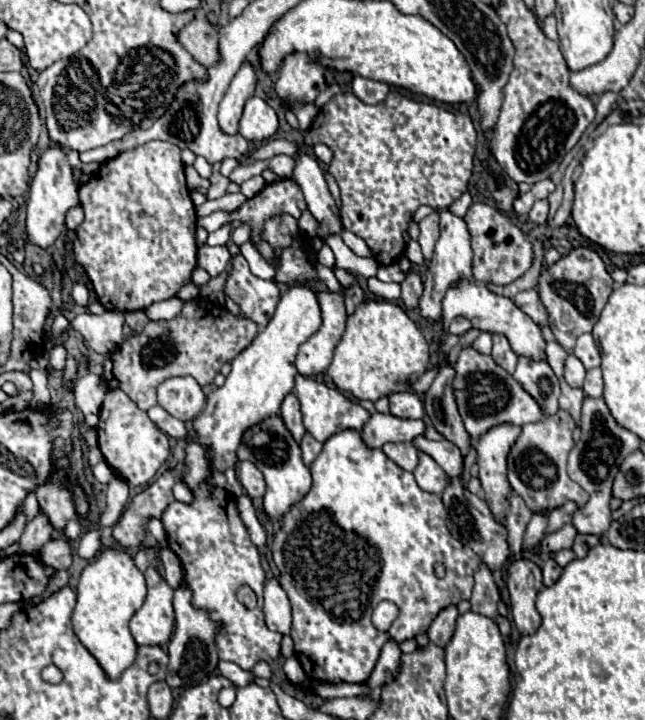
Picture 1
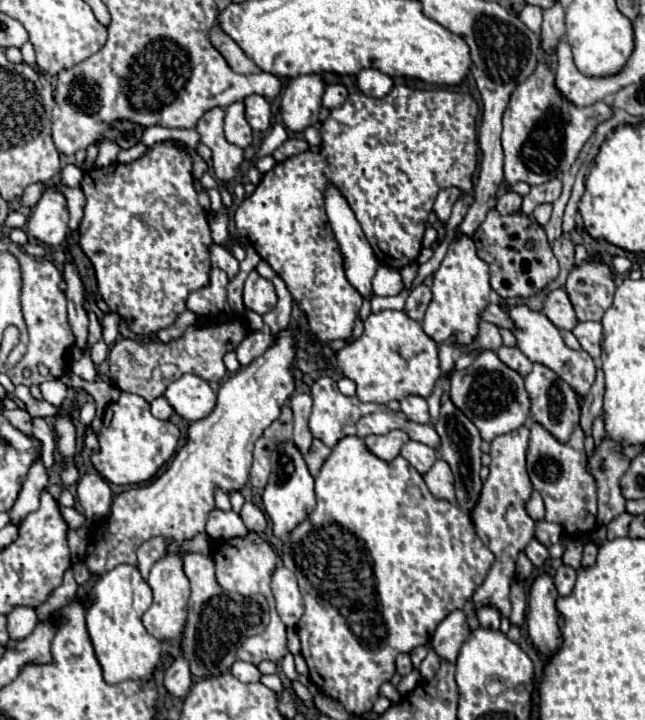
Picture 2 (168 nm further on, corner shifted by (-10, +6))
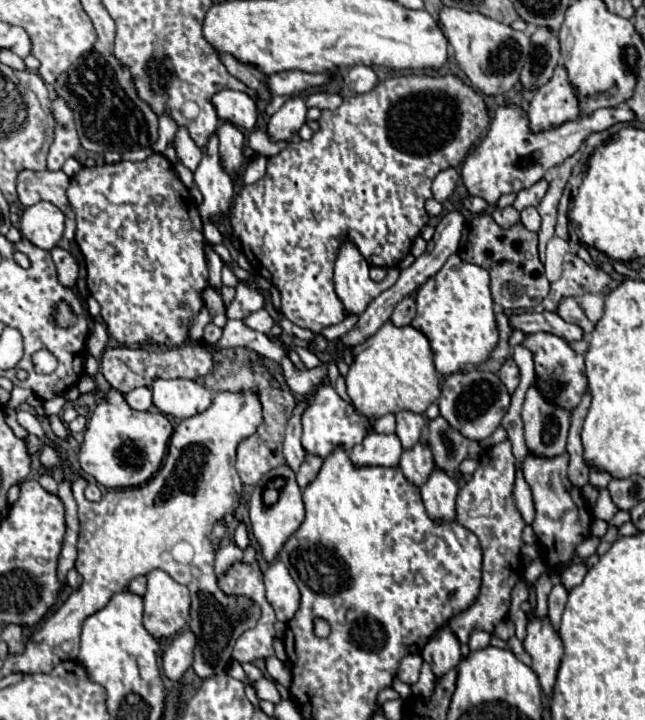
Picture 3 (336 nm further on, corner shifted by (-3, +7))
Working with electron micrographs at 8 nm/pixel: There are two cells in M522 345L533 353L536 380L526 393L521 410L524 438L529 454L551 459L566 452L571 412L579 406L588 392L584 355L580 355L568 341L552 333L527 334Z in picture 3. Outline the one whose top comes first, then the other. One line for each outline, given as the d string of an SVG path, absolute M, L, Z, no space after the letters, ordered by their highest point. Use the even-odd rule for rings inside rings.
M552 333L527 334L522 345L525 345L533 353L534 370L536 380L534 385L540 389L545 401L555 406L572 412L579 406L584 394L588 392L588 380L585 376L584 355L580 355L568 341L556 337Z
M534 384L526 393L521 418L529 454L551 459L566 452L571 412L545 401Z

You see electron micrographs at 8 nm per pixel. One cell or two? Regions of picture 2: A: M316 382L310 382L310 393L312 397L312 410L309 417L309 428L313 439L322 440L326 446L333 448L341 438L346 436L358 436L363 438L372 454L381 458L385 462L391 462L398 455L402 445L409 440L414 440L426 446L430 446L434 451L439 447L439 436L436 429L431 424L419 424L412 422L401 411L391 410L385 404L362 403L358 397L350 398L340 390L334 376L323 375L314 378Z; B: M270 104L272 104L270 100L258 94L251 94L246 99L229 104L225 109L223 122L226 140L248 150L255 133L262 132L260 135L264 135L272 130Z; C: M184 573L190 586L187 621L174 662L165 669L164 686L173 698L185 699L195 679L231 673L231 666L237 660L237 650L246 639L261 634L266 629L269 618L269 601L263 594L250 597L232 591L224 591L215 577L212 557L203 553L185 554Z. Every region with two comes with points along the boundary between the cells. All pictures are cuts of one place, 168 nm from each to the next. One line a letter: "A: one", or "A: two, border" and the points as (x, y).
A: two, border (363, 438), (371, 433), (381, 434), (390, 429), (398, 428), (410, 439)
B: two, border (244, 99), (245, 118), (255, 132)
C: two, border (178, 654), (187, 661), (189, 672), (195, 678)

